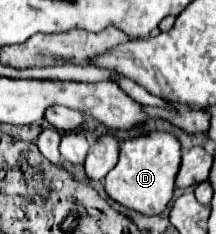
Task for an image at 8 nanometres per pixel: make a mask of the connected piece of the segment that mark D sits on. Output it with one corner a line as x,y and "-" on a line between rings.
154,131
142,137
126,139
120,143
120,159
116,167
104,177
106,195
142,215
160,215
172,201
174,179
180,167
180,143
174,135

